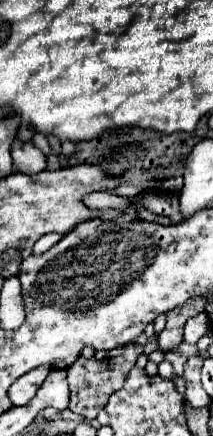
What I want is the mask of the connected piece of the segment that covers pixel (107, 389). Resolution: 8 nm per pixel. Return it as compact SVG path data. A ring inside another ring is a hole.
M128 343L124 347L124 353L118 355L118 357L112 357L112 359L92 359L92 361L80 361L74 371L72 367L68 369L68 383L70 383L70 411L74 413L82 413L82 417L86 419L96 419L98 417L98 411L108 403L108 397L112 393L116 393L118 389L122 389L124 385L124 379L128 377L128 371L132 369L132 363L128 359L136 359L138 355L144 353L144 347L142 345L136 345L136 343Z

